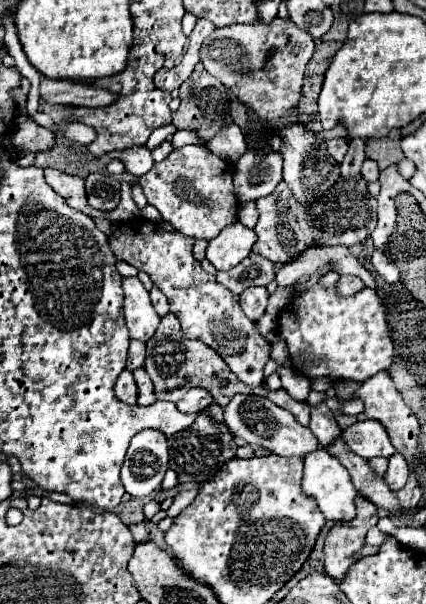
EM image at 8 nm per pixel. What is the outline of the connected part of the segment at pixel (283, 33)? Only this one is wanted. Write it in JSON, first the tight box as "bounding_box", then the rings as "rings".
{"bounding_box":[200,17,314,121],"rings":[[[276,17],[270,25],[228,25],[208,35],[200,49],[206,71],[218,77],[230,93],[250,105],[262,119],[276,121],[296,109],[304,69],[312,57],[314,41],[306,31],[294,27],[292,21]]]}

